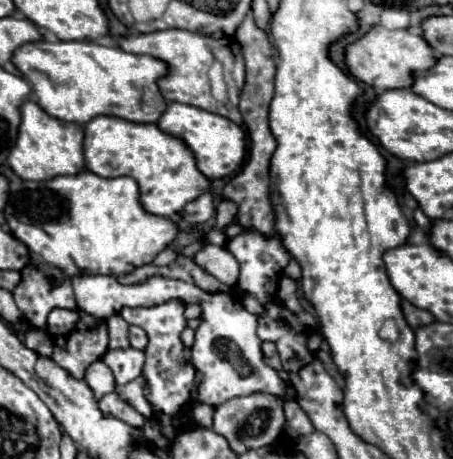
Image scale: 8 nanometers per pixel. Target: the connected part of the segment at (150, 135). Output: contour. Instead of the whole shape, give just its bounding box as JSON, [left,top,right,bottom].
[85,115,211,217]

